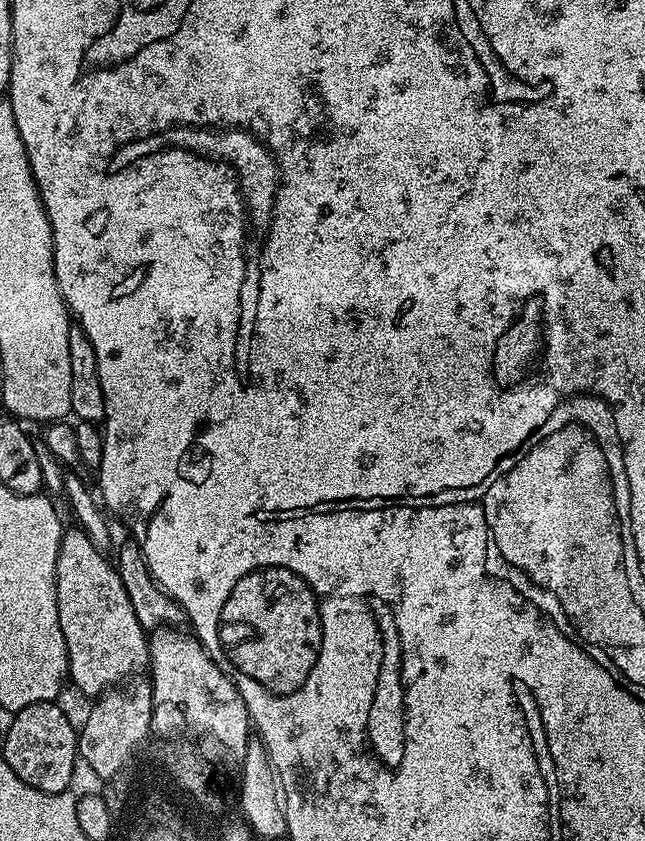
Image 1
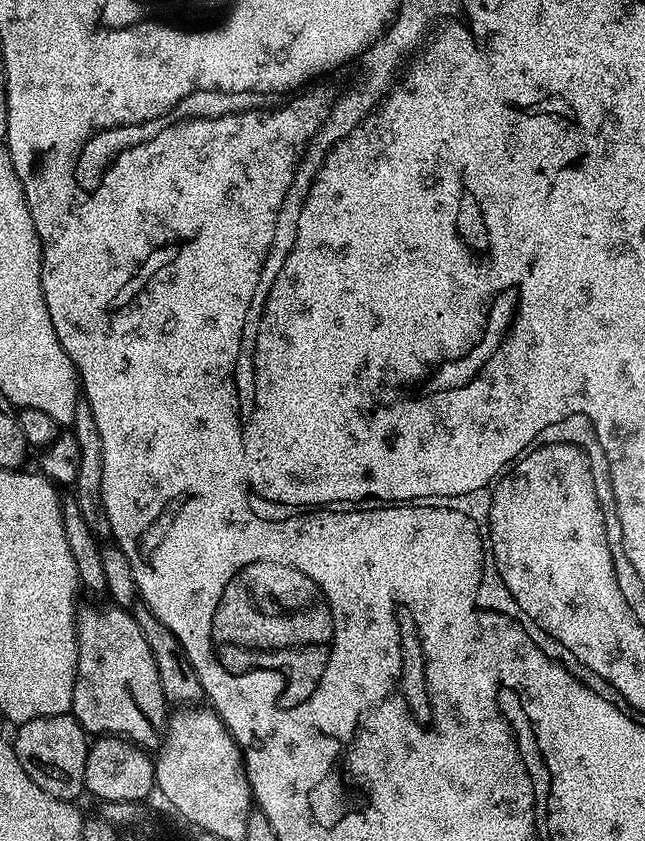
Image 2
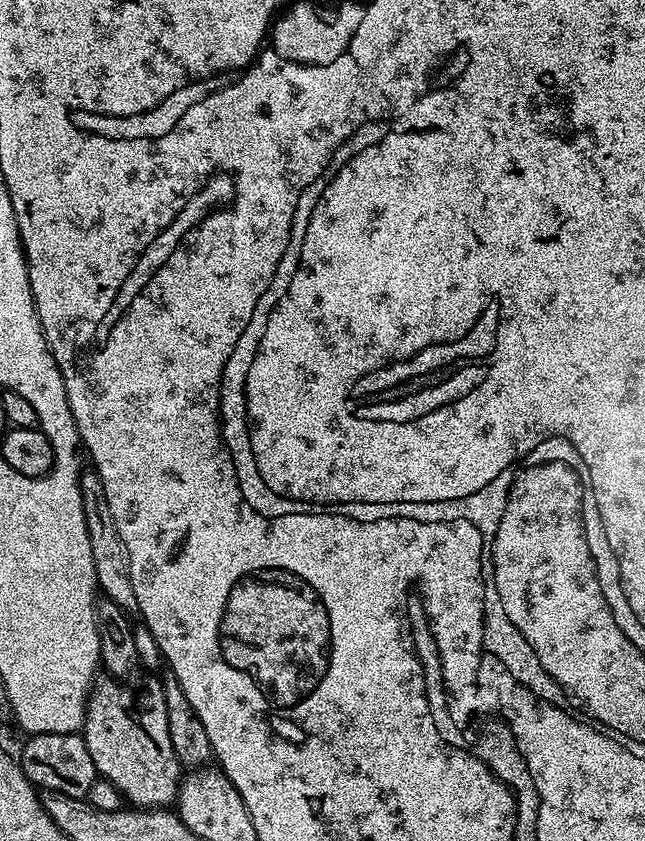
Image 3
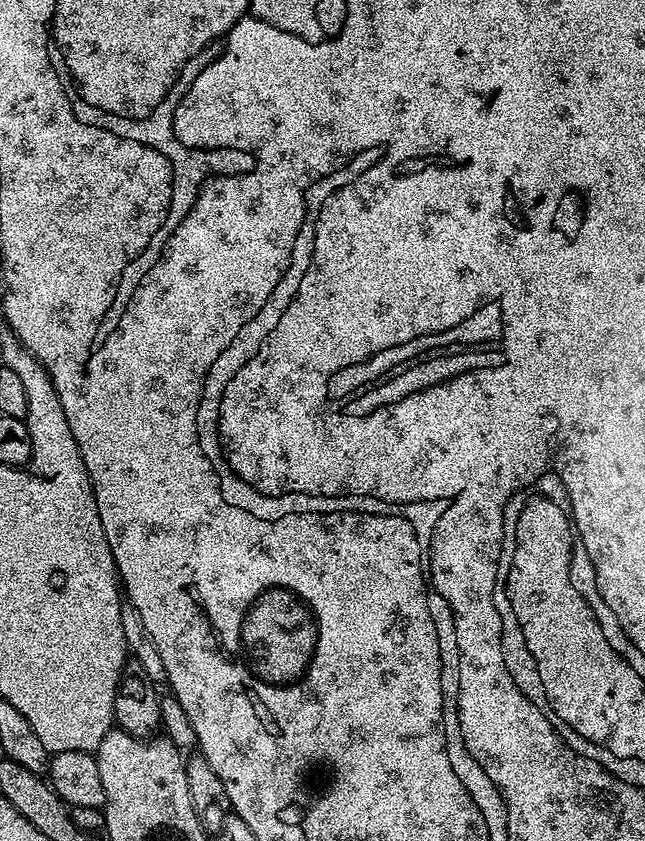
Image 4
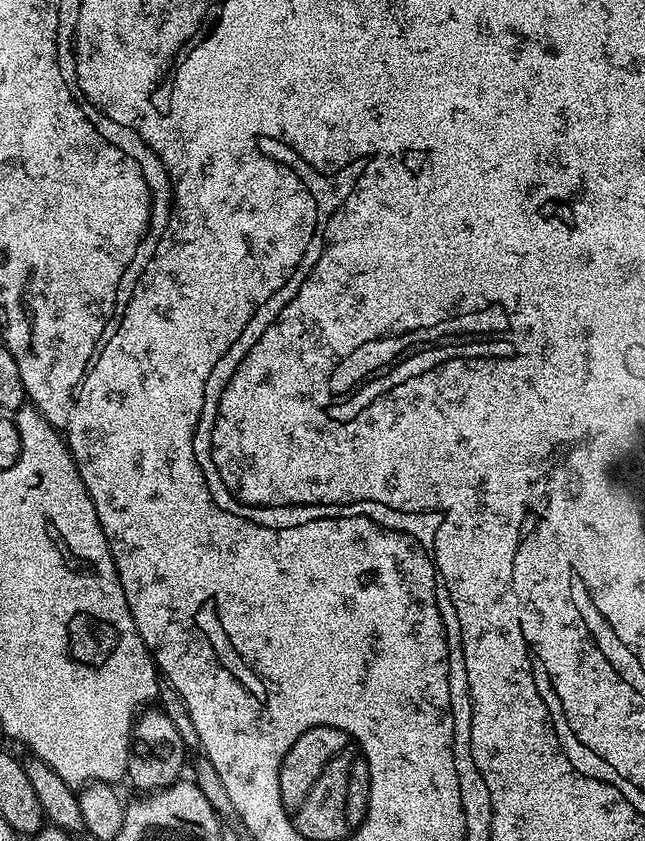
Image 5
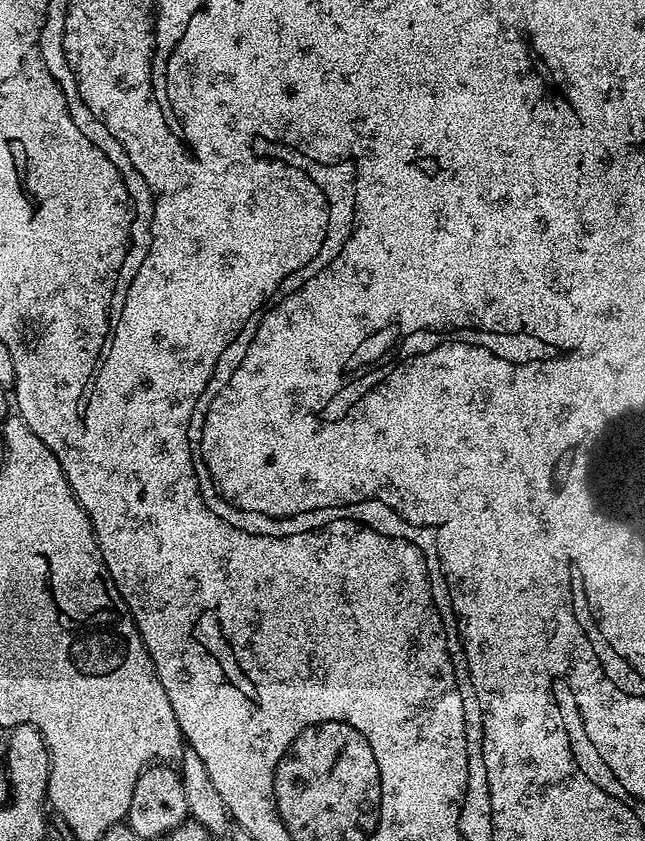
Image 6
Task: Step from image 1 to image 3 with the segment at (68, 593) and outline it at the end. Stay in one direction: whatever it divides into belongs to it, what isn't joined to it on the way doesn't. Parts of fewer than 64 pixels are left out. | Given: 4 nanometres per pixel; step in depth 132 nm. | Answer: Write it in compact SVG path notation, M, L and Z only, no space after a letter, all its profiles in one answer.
M116 678L97 679L88 694L82 735L97 773L118 789L125 801L137 810L167 809L175 805L180 791L182 765L170 746L166 726L166 702L159 679L148 678L140 692L123 688Z

